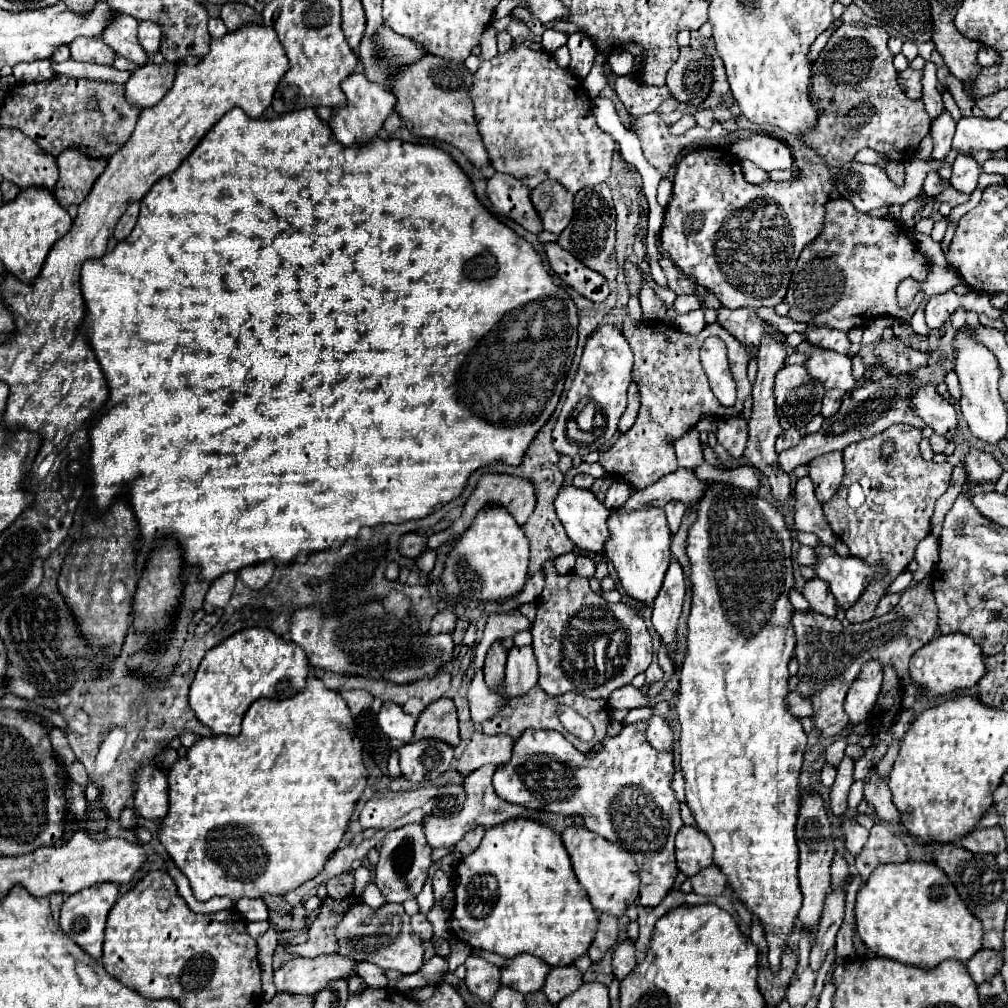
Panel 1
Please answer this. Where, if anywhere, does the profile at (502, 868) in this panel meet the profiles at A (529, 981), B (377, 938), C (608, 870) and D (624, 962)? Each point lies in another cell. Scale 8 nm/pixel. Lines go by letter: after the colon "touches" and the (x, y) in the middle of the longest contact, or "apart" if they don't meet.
A: touches (532, 955)
B: apart
C: touches (576, 874)
D: apart

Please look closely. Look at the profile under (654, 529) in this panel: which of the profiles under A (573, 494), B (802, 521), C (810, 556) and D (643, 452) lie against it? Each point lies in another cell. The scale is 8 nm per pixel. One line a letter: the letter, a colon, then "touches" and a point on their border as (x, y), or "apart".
A: touches (609, 534)
B: apart
C: apart
D: apart

